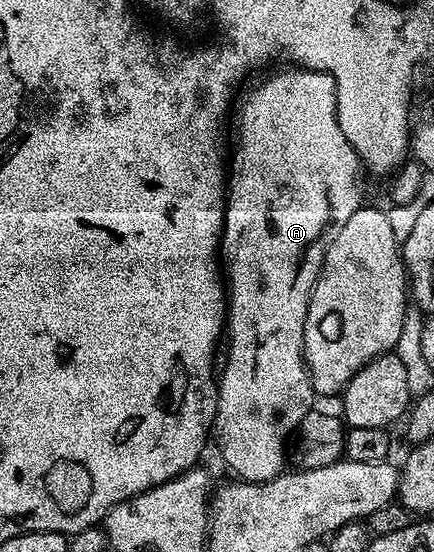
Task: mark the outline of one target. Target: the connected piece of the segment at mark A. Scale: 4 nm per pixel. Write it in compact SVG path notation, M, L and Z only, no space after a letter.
M298 65L287 66L287 71L278 71L275 75L267 77L263 83L258 83L246 96L241 99L237 104L236 110L232 115L232 123L234 119L234 139L238 144L234 147L234 156L229 156L228 159L228 182L226 185L226 216L222 222L222 241L220 244L220 255L224 260L224 275L228 280L228 318L224 324L225 330L228 332L228 339L230 335L230 352L226 355L226 368L221 368L220 378L217 380L218 384L218 408L216 409L216 417L214 418L214 426L212 428L213 438L218 438L218 451L222 454L222 459L235 471L239 480L247 483L266 483L269 479L275 479L277 475L282 474L286 463L286 438L293 436L298 430L298 423L304 421L304 417L315 406L314 399L316 400L316 392L314 386L310 383L310 370L306 367L306 358L302 355L302 342L304 341L304 321L308 313L308 305L310 304L310 294L314 288L314 283L318 280L318 274L322 271L322 263L326 259L326 250L328 245L336 237L336 233L340 233L340 229L344 229L344 225L348 225L348 217L352 217L352 213L356 213L358 207L363 206L364 199L362 199L362 175L364 176L364 168L362 165L361 157L356 153L356 149L348 141L348 137L344 137L344 133L338 124L338 84L335 83L334 78L326 71L308 71Z

